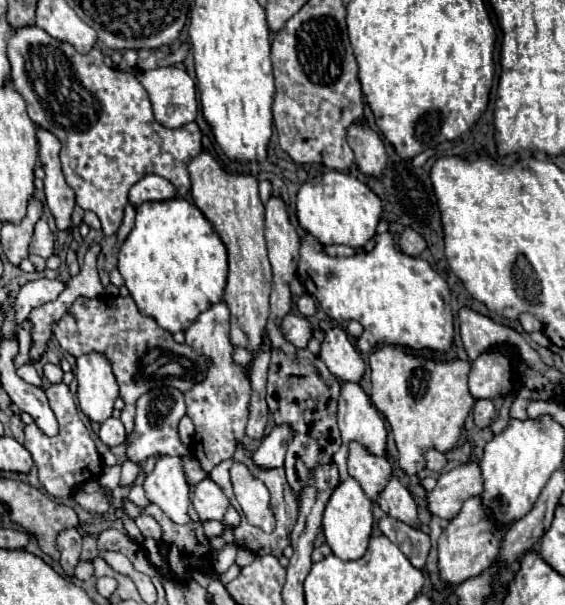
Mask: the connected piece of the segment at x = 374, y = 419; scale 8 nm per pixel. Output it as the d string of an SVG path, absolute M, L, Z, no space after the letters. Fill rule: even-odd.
M343 383L343 391L341 391L341 397L339 397L339 431L341 431L341 449L335 453L333 461L335 465L339 465L339 481L345 481L349 477L347 473L347 445L351 441L357 441L361 443L369 453L373 455L381 455L385 457L387 455L387 445L389 445L389 433L387 433L387 427L385 427L385 419L383 415L373 409L367 393L359 387L359 383Z

